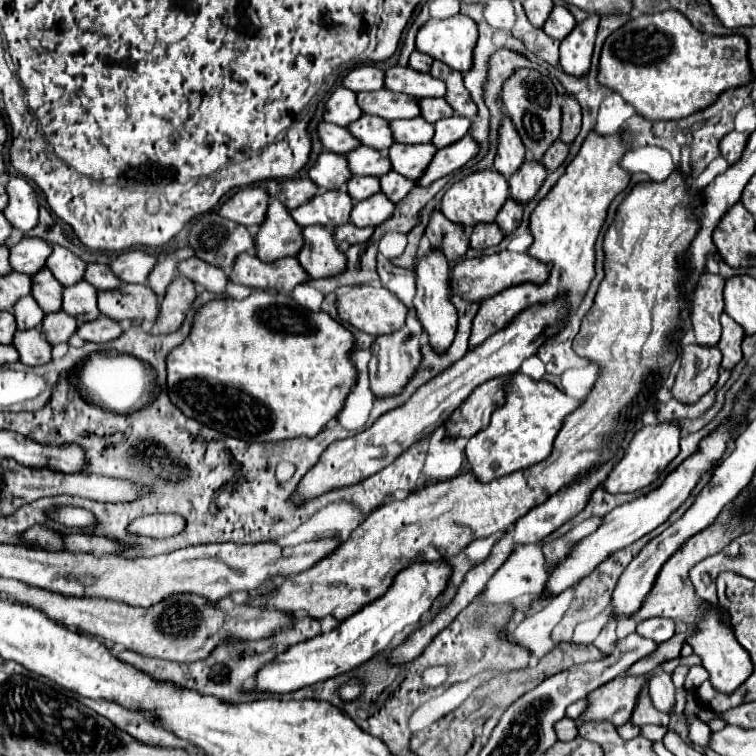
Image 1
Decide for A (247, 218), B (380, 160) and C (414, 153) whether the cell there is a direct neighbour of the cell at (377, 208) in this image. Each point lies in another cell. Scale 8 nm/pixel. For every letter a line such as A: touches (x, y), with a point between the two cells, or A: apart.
A: apart
B: apart
C: apart

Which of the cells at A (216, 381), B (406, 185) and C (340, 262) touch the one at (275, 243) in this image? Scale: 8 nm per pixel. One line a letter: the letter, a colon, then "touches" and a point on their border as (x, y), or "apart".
A: apart
B: apart
C: touches (303, 242)

